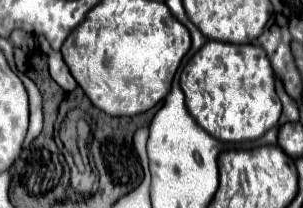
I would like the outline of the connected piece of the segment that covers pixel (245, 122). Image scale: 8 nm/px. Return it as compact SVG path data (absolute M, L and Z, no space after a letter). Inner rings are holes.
M207 41L183 67L181 89L193 119L219 141L253 141L263 137L281 117L275 73L259 45Z

